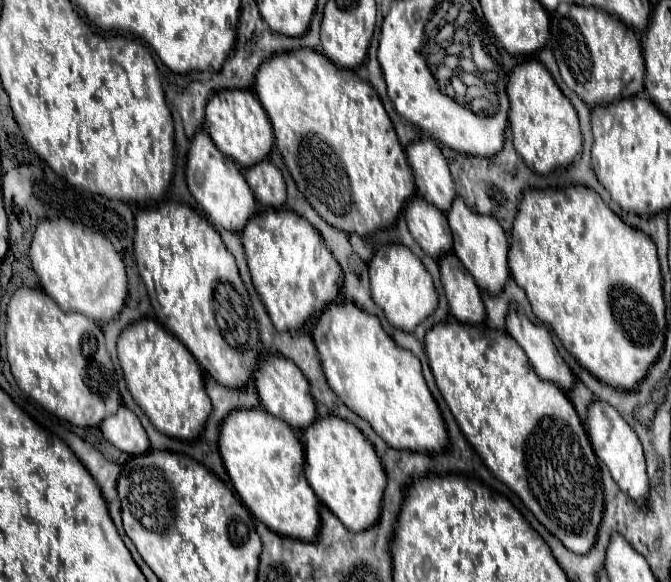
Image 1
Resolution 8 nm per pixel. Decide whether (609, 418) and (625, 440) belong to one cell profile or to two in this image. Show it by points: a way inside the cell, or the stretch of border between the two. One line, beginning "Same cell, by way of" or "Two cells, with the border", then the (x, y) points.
Same cell, by way of (619, 428)

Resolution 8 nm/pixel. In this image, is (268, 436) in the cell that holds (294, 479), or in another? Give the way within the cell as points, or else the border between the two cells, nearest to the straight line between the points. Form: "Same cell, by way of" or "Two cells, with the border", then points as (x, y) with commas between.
Same cell, by way of (267, 464)

